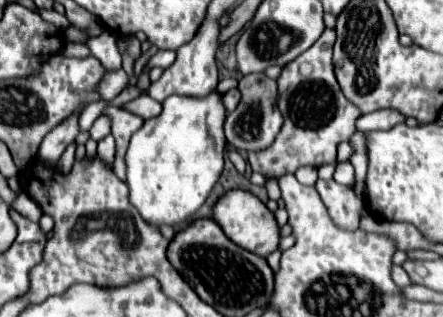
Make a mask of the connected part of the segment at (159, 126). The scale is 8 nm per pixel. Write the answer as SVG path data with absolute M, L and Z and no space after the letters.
M212 90L206 98L192 98L192 96L168 96L162 102L162 112L156 118L150 118L144 122L144 126L132 136L128 152L126 152L126 164L128 164L128 176L126 182L130 186L130 202L138 208L142 218L154 226L170 224L188 220L208 198L210 190L214 188L222 168L224 168L224 120L226 120L226 108L222 102L222 94L218 90Z

